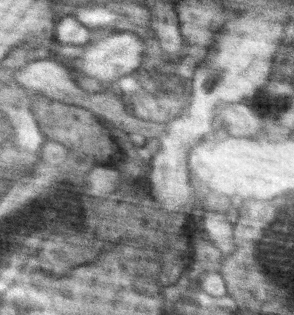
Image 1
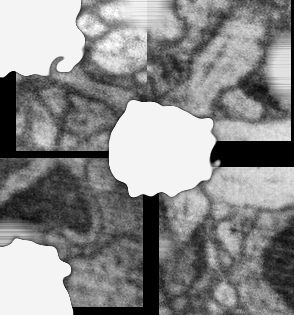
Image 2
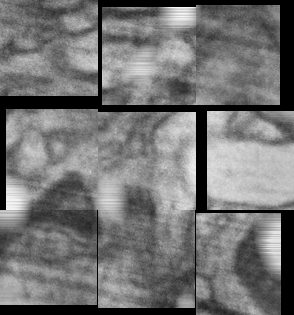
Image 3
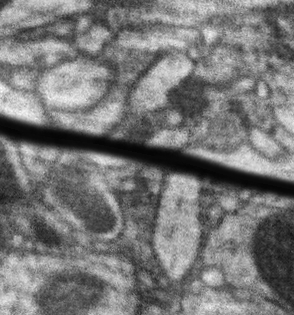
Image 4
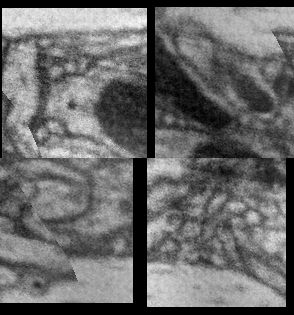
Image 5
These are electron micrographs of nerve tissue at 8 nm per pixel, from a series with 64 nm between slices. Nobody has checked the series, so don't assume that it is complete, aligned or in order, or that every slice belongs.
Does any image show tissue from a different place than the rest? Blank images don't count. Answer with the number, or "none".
none

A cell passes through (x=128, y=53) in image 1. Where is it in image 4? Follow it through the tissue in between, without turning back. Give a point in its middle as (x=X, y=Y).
(x=77, y=83)

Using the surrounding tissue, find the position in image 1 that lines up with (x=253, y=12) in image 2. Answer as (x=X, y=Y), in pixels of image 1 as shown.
(x=256, y=29)

